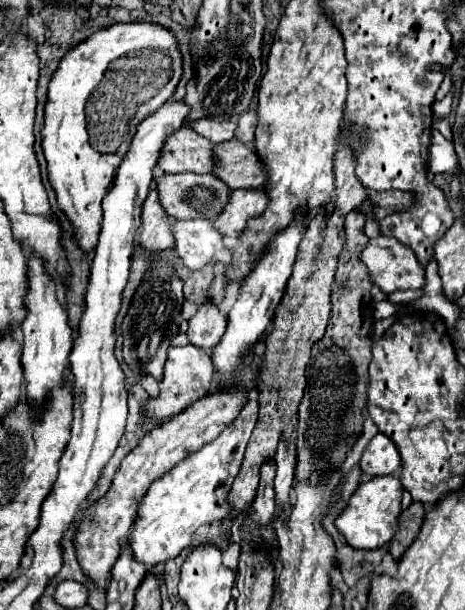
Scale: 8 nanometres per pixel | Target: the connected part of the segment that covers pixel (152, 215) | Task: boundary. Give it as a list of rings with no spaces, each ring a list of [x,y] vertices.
[[[153,185],[143,203],[143,225],[139,233],[139,243],[149,251],[165,251],[173,247],[173,225],[177,219],[167,215],[159,201],[159,191]]]

